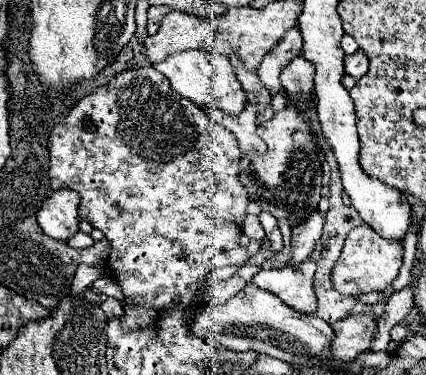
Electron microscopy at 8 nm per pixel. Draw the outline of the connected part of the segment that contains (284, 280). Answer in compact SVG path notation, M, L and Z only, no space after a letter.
M306 259L300 265L288 263L280 269L262 269L258 275L254 275L252 281L260 289L266 289L280 297L292 309L298 309L300 313L314 313L318 305L314 293L314 273L316 261Z

